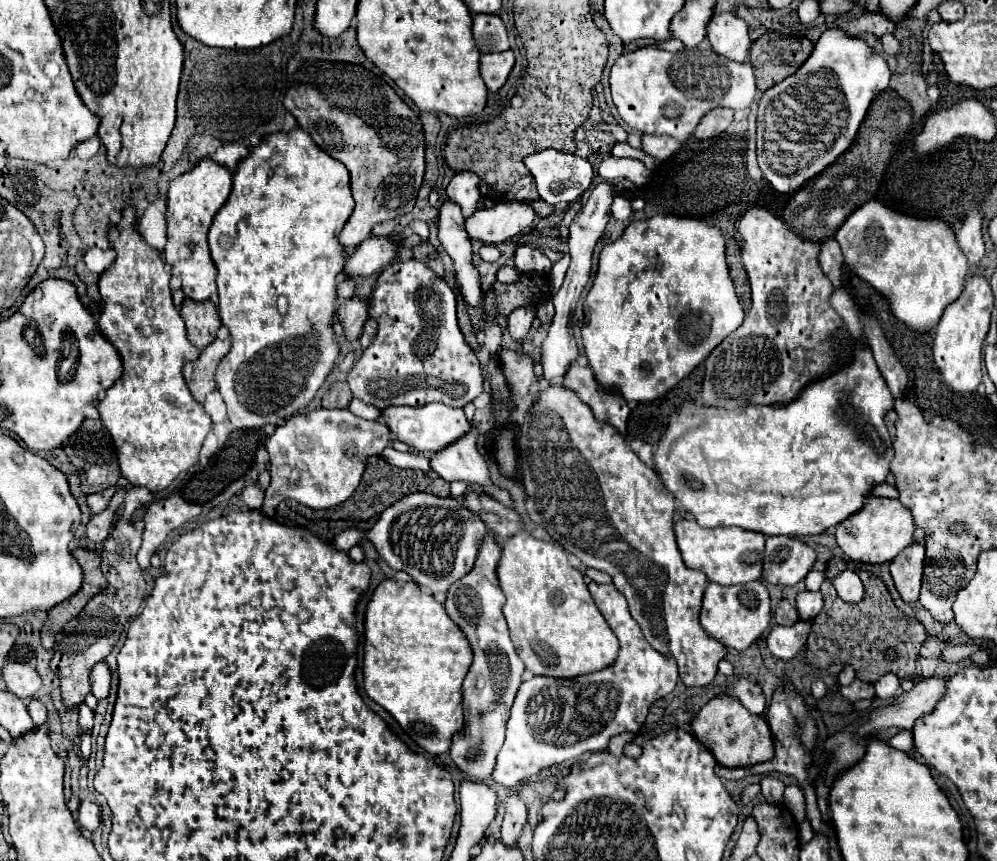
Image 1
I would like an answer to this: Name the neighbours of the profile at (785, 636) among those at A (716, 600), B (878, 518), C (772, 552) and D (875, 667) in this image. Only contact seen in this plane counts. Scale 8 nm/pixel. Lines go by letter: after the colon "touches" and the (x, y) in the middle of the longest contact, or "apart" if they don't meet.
A: touches (769, 629)
B: apart
C: apart
D: touches (809, 633)

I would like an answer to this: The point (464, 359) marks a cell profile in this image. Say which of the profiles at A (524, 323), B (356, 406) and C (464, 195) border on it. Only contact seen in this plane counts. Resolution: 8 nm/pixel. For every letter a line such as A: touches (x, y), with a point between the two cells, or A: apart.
A: apart
B: touches (368, 403)
C: apart

